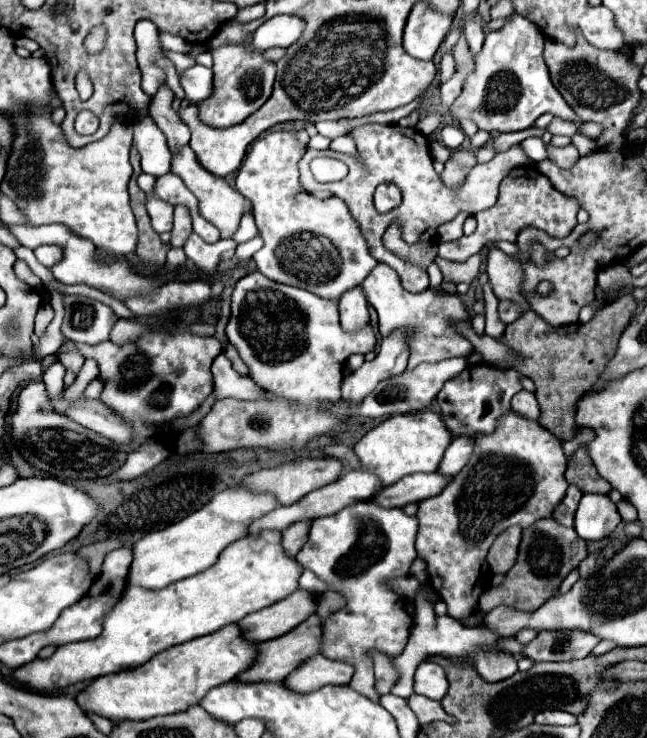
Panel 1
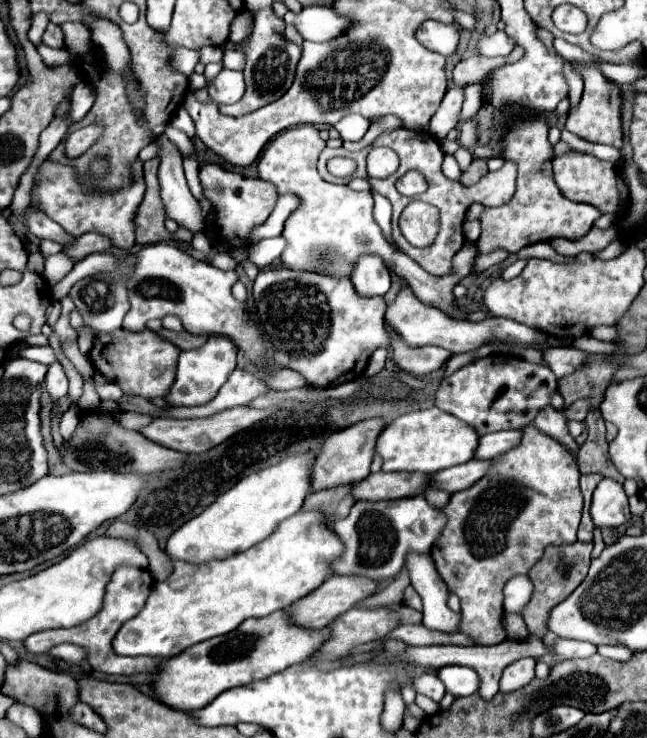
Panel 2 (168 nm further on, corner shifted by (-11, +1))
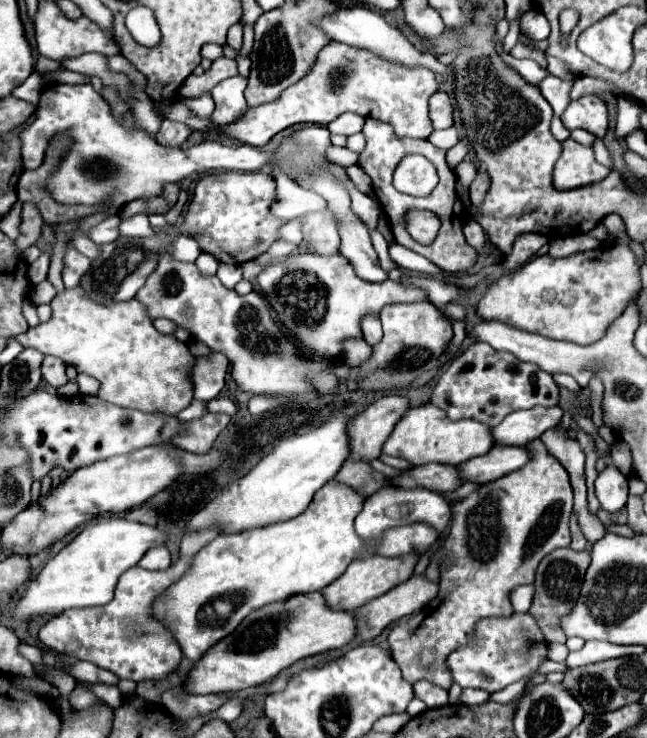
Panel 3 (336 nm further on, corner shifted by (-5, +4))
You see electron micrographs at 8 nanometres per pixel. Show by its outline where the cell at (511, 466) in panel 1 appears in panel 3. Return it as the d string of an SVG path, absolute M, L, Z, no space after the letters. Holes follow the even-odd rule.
M542 440L530 442L528 448L532 450L532 458L524 468L484 484L474 494L452 506L452 528L448 532L444 550L448 552L446 560L454 560L454 564L442 572L438 596L420 612L398 622L388 636L394 662L400 666L406 682L414 684L418 680L428 680L444 690L450 690L454 680L450 678L450 668L446 668L446 656L468 644L476 620L486 616L510 616L514 612L510 604L510 592L516 586L532 584L540 560L552 550L566 548L570 544L568 518L572 514L572 486L568 472L546 450Z

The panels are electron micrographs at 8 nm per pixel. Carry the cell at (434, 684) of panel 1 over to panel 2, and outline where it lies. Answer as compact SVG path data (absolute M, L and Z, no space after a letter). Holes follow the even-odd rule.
M446 665L438 669L438 679L444 683L446 693L454 697L462 695L472 695L478 691L478 675L470 667L460 667L460 665Z

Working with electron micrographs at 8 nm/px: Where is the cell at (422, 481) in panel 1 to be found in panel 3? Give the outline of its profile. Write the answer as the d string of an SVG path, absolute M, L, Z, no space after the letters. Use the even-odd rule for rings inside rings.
M494 446L488 454L464 462L460 468L468 482L486 484L522 468L528 460L530 450L524 446Z

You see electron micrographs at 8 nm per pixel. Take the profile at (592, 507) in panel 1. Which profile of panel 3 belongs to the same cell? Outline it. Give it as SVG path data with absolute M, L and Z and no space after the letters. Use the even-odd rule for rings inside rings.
M608 464L596 478L596 496L606 512L618 512L628 498L628 478L614 464Z

